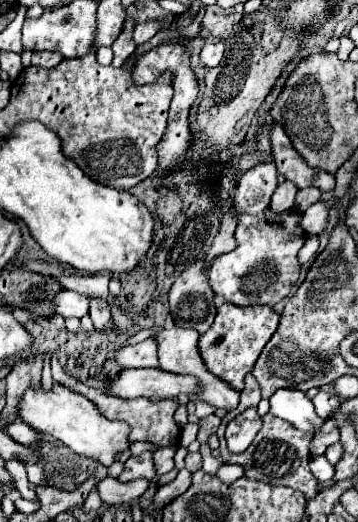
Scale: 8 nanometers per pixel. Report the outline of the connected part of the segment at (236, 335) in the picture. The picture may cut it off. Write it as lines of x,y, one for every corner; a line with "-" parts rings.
224,303
222,307
218,307
212,327
200,335
198,347
208,371
240,391
244,389
246,373
252,371
258,355
262,353
264,345
270,341
276,329
278,313
272,307
236,307
232,303

